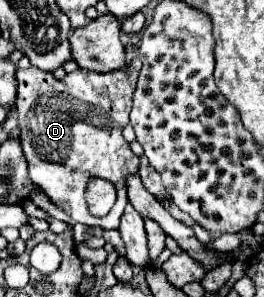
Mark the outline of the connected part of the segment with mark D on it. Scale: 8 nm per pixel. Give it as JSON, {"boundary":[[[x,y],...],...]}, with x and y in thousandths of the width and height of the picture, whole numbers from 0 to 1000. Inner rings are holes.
{"boundary":[[[106,229],[68,236],[68,323],[61,370],[76,404],[76,478],[106,539],[106,579],[121,613],[227,700],[273,727],[280,747],[326,761],[379,761],[394,774],[439,774],[455,727],[485,687],[477,593],[523,579],[523,525],[492,505],[462,438],[492,411],[500,316],[515,303],[515,236],[439,236],[409,249],[364,249],[333,236],[288,236],[258,249],[258,283],[220,276],[189,242]],[[341,599],[394,599],[439,626],[447,667],[424,700],[424,727],[356,734],[333,714],[318,640]]]}

